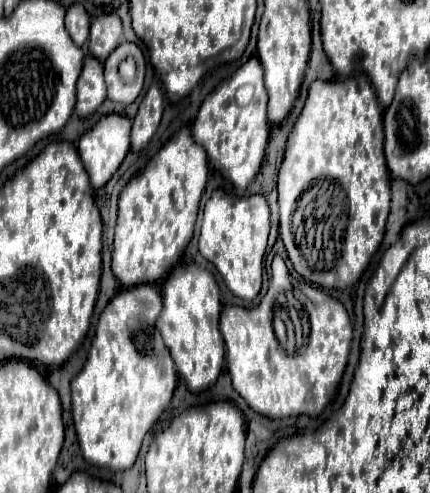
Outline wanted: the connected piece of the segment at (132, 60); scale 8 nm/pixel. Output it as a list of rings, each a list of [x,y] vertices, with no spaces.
[[[121,40],[117,50],[103,62],[107,96],[121,104],[131,104],[139,96],[145,78],[145,56],[135,42]]]

